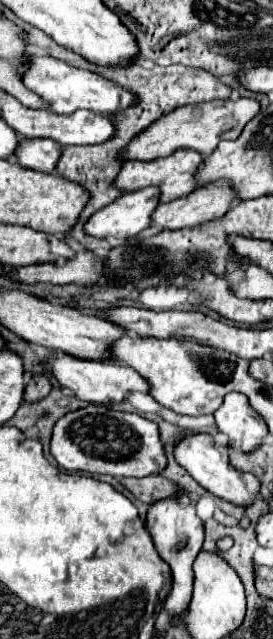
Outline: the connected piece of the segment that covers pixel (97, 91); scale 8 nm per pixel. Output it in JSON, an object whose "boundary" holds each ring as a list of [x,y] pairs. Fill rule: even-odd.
{"boundary":[[[32,56],[32,68],[16,68],[16,70],[20,72],[20,76],[24,76],[24,86],[36,92],[42,100],[48,100],[48,104],[52,104],[52,110],[58,114],[72,114],[74,110],[80,110],[80,108],[102,112],[102,114],[112,114],[136,102],[136,98],[122,86],[90,70],[74,68],[52,56]]]}

